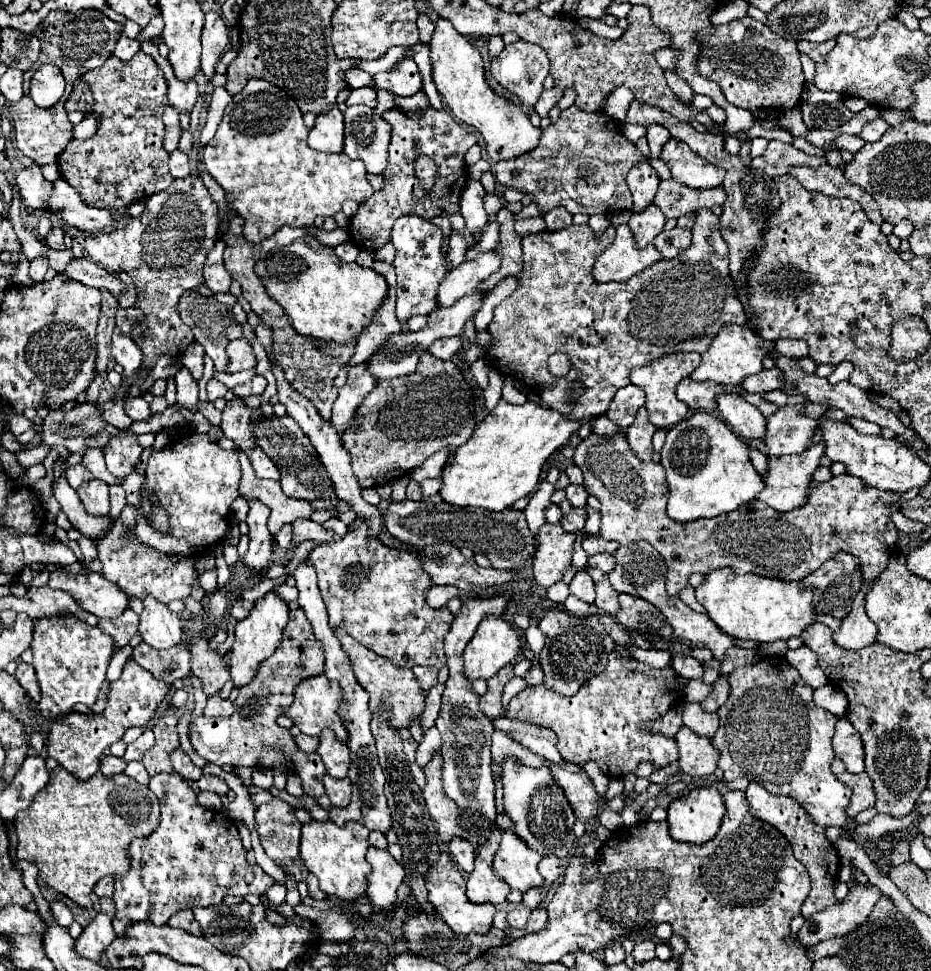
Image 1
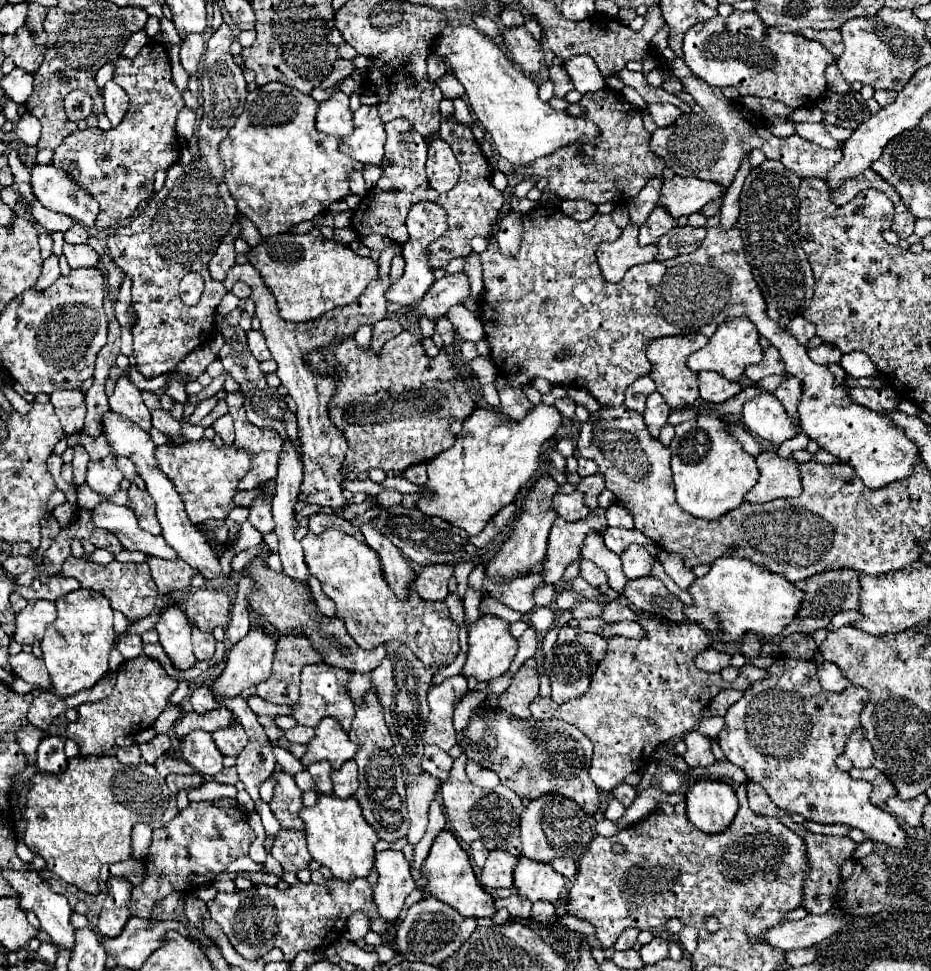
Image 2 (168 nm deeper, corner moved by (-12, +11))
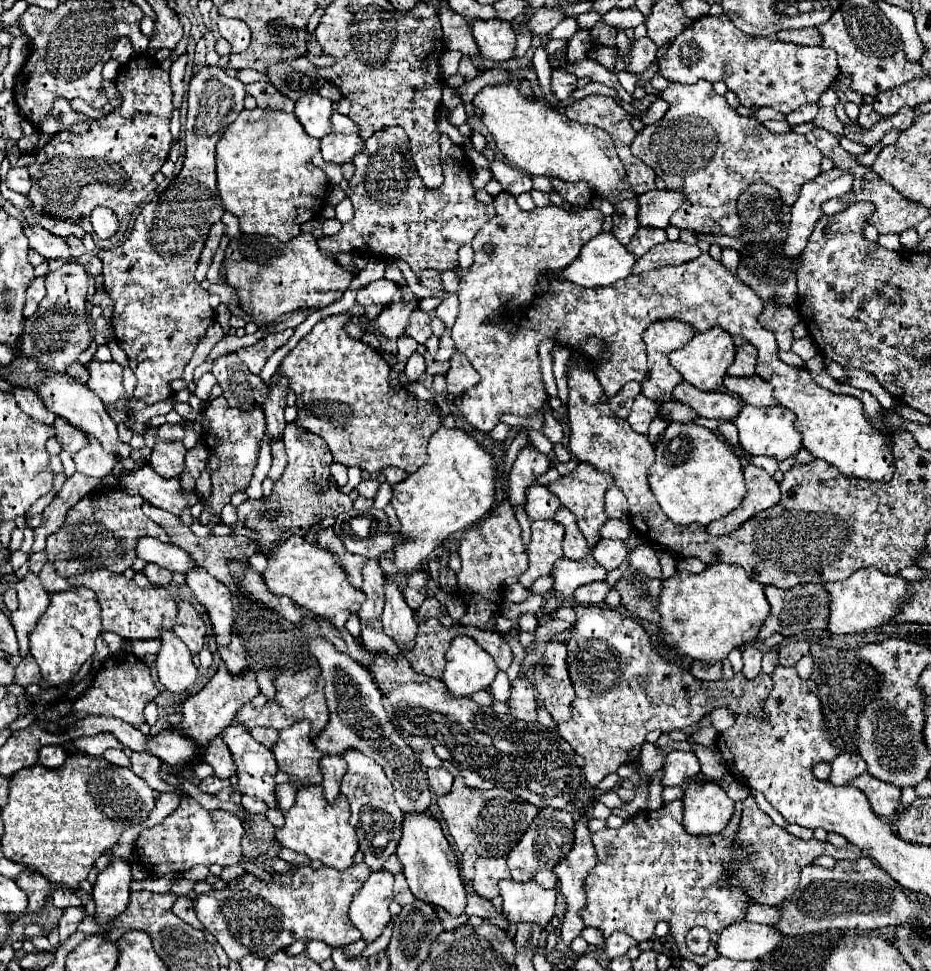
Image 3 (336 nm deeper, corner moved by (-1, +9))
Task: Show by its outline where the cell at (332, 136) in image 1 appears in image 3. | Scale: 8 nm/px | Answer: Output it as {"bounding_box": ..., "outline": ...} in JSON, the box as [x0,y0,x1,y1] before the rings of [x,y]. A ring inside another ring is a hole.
{"bounding_box":[295,93,331,139],"outline":[[[309,93],[295,103],[295,115],[309,137],[321,139],[331,129],[331,99]]]}

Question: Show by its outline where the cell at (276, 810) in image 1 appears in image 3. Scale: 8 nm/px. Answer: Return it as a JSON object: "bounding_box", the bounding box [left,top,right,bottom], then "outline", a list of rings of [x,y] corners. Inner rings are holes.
{"bounding_box":[221,719,277,807],"outline":[[[233,719],[233,723],[221,733],[221,739],[229,745],[229,751],[233,755],[233,761],[237,765],[237,777],[239,777],[239,785],[237,789],[245,795],[263,799],[269,807],[275,807],[275,773],[277,773],[277,763],[273,759],[273,753],[263,747],[261,743],[257,743],[249,731],[245,731],[241,727],[241,723],[237,723],[237,719]]]}

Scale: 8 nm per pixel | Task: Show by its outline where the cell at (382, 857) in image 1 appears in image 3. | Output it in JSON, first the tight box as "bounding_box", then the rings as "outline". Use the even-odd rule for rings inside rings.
{"bounding_box":[351,871,393,943],"outline":[[[375,871],[351,901],[351,923],[361,931],[365,943],[373,943],[391,921],[389,905],[393,901],[393,875]]]}

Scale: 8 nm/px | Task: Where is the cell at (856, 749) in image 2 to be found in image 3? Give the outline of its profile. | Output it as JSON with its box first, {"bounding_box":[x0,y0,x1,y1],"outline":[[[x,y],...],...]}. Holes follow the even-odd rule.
{"bounding_box":[827,753,867,785],"outline":[[[847,753],[837,755],[835,761],[831,763],[831,767],[833,767],[833,771],[827,781],[833,785],[847,785],[851,779],[855,779],[867,771],[867,765],[859,755],[847,755]]]}

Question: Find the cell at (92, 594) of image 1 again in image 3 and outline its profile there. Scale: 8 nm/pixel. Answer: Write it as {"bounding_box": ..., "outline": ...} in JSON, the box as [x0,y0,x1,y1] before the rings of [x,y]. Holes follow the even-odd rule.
{"bounding_box":[71,571,177,639],"outline":[[[91,571],[79,577],[71,577],[71,583],[83,583],[95,591],[97,601],[101,605],[101,623],[103,631],[117,633],[119,637],[133,639],[159,639],[161,631],[175,627],[177,603],[169,595],[165,587],[155,587],[145,579],[143,573],[137,573],[133,579],[125,579],[123,575],[113,575],[111,571]]]}

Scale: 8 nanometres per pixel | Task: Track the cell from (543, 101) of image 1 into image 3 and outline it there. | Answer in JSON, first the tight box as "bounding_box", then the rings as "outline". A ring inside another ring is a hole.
{"bounding_box":[551,71,577,101],"outline":[[[553,71],[551,87],[553,87],[553,93],[561,101],[565,101],[577,89],[577,77],[571,73],[565,73],[565,71]]]}

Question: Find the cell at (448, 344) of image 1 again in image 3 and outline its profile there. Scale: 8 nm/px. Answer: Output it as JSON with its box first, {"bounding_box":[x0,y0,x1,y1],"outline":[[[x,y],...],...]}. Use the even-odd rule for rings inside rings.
{"bounding_box":[405,309,429,343],"outline":[[[421,309],[413,311],[409,327],[405,329],[405,337],[413,337],[417,343],[425,343],[429,339],[429,315]]]}

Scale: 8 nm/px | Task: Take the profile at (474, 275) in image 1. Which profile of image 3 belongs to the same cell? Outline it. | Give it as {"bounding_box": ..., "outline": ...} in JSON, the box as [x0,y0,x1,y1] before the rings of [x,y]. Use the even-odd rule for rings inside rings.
{"bounding_box":[373,303,417,339],"outline":[[[389,303],[383,313],[375,319],[373,323],[373,329],[379,331],[379,335],[387,337],[387,339],[399,339],[409,323],[409,315],[417,309],[417,303],[409,303],[409,305],[403,305],[403,303]]]}

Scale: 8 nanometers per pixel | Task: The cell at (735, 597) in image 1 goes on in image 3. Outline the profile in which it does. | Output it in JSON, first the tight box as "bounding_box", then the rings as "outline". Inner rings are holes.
{"bounding_box":[657,563,771,665],"outline":[[[715,563],[697,575],[691,575],[687,571],[675,571],[673,577],[663,581],[659,605],[657,605],[657,611],[661,615],[661,621],[659,621],[661,643],[669,651],[681,657],[687,657],[691,661],[703,661],[705,665],[713,665],[717,661],[723,661],[731,649],[745,647],[747,643],[751,643],[759,633],[763,621],[769,617],[769,609],[771,607],[765,599],[763,587],[753,579],[749,579],[745,569],[739,565]]]}

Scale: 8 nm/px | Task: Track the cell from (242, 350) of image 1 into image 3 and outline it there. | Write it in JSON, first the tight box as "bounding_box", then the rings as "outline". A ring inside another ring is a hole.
{"bounding_box":[235,329,293,375],"outline":[[[285,329],[285,331],[281,331],[281,333],[271,333],[271,335],[267,335],[265,339],[257,341],[255,345],[241,347],[241,349],[237,349],[235,353],[239,355],[239,359],[247,365],[247,369],[249,369],[251,373],[257,373],[257,375],[259,375],[261,369],[265,367],[267,359],[269,359],[281,345],[285,345],[291,337],[293,337],[293,329]]]}

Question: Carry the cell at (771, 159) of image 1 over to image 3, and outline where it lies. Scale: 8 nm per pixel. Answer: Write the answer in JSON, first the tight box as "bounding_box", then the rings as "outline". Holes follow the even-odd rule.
{"bounding_box":[631,79,823,237],"outline":[[[705,79],[693,85],[671,83],[659,95],[669,103],[669,111],[661,121],[647,125],[643,131],[637,133],[637,137],[631,143],[631,153],[637,159],[641,159],[645,165],[649,165],[667,183],[669,191],[673,189],[673,191],[685,193],[683,205],[671,217],[671,225],[675,225],[677,229],[691,229],[705,235],[739,237],[743,233],[743,221],[739,219],[737,199],[751,183],[761,181],[775,187],[779,191],[781,201],[785,205],[793,205],[795,199],[799,197],[801,187],[813,181],[821,171],[819,165],[821,165],[823,155],[817,147],[813,147],[805,139],[805,135],[797,135],[797,133],[775,135],[767,131],[761,123],[751,121],[749,117],[741,117],[735,109],[727,105],[725,97],[713,91],[713,85]]]}

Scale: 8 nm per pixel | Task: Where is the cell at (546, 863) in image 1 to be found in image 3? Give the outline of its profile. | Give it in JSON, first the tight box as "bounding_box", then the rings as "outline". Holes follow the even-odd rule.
{"bounding_box":[535,869,559,889],"outline":[[[543,869],[543,871],[539,871],[539,873],[535,875],[535,883],[537,883],[539,887],[545,887],[545,889],[557,889],[559,879],[557,879],[557,875],[555,875],[553,871]]]}

